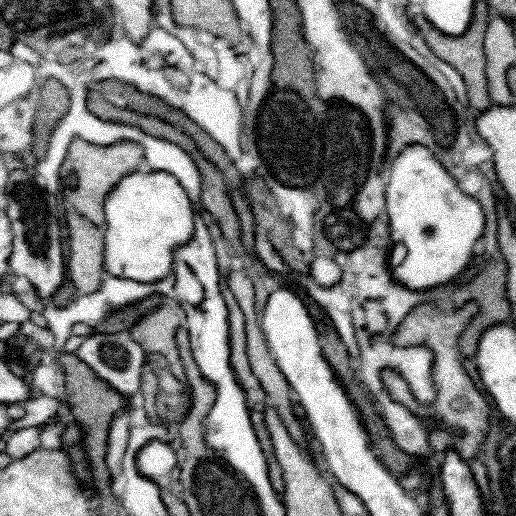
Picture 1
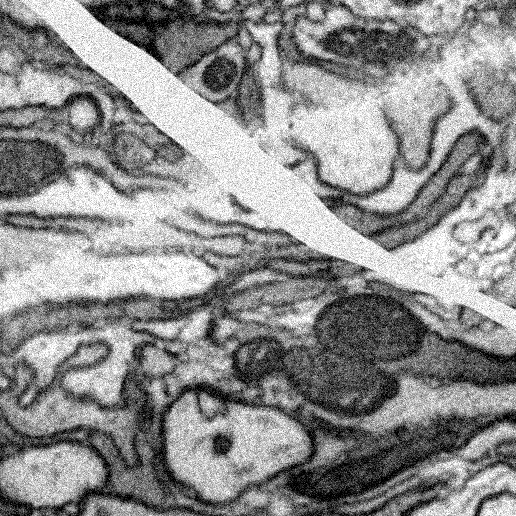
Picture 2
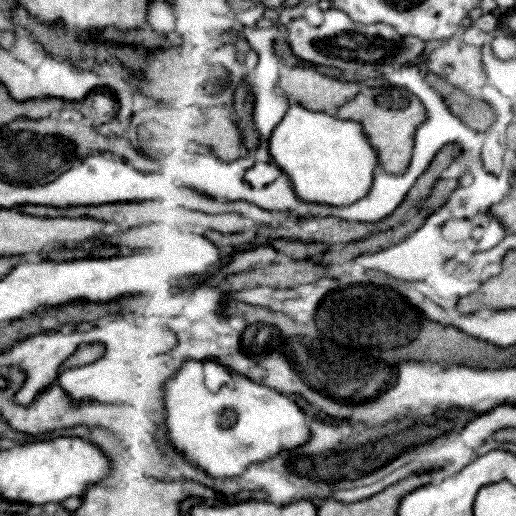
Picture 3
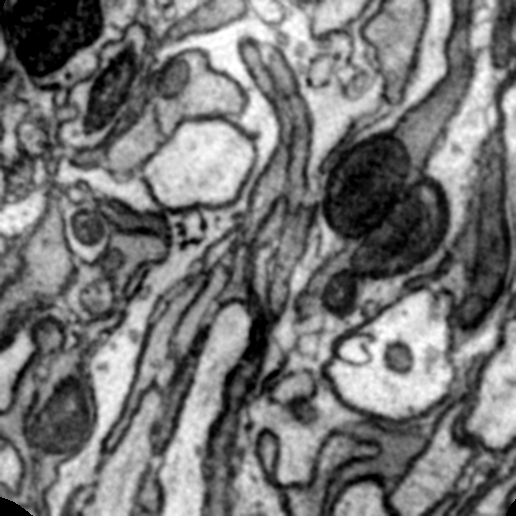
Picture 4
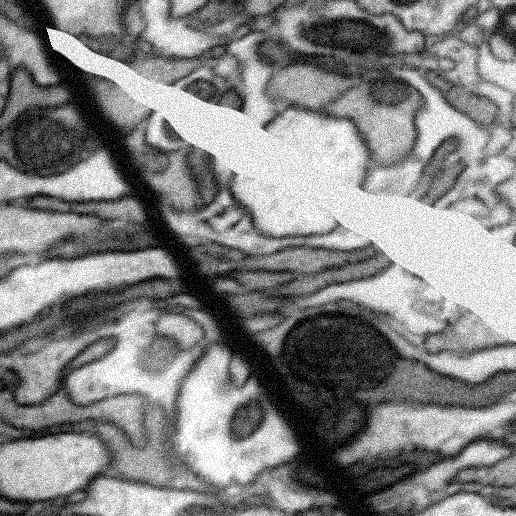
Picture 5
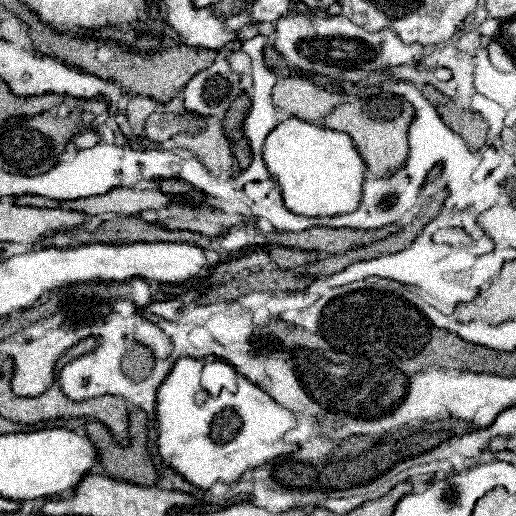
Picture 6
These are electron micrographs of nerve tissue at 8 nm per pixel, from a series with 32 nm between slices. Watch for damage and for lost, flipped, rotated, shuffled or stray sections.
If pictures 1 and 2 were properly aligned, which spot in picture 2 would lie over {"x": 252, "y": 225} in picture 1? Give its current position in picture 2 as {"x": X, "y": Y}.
{"x": 292, "y": 272}

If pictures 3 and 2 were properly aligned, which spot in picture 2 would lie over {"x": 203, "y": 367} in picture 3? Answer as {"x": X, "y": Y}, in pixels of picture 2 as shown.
{"x": 198, "y": 392}

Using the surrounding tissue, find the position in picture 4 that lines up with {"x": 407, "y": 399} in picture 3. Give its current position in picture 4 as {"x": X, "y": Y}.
{"x": 455, "y": 186}

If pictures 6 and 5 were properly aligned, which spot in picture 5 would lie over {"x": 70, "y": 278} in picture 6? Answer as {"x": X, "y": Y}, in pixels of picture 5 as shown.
{"x": 76, "y": 287}

